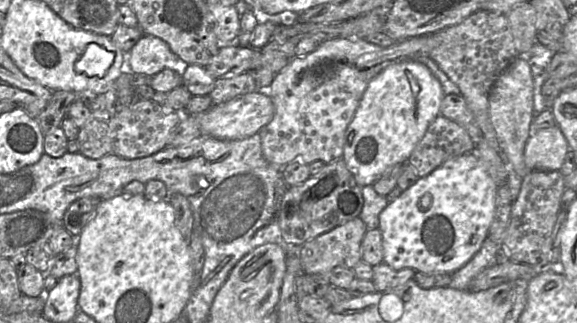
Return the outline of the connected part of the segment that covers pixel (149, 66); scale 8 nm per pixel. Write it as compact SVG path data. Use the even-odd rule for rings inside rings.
M143 34L126 54L127 68L132 73L154 75L165 68L177 71L177 59L162 39Z

